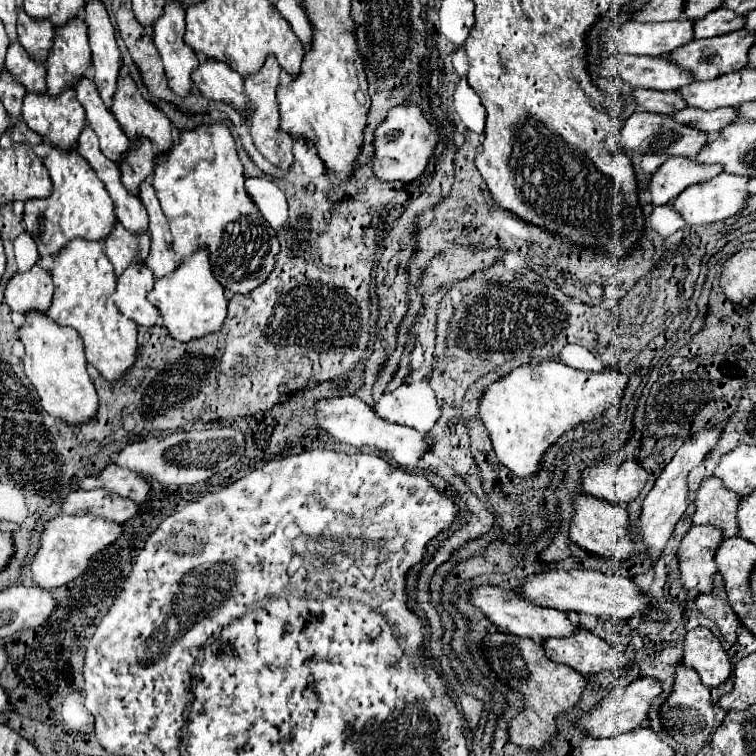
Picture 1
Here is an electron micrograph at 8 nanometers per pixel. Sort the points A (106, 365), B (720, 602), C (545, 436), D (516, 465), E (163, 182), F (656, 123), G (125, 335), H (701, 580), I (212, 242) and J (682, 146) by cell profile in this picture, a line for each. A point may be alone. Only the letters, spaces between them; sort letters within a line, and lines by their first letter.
A G
B
C D
E I
F J
H

